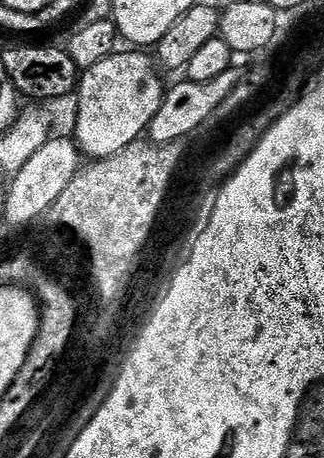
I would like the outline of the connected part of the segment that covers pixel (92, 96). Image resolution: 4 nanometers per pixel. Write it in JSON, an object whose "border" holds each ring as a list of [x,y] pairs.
{"border":[[[116,51],[80,76],[79,110],[75,113],[73,137],[80,150],[86,156],[88,153],[88,158],[108,157],[140,140],[150,130],[151,120],[161,107],[165,84],[159,78],[156,62],[143,54],[146,52],[131,52],[135,53]]]}

